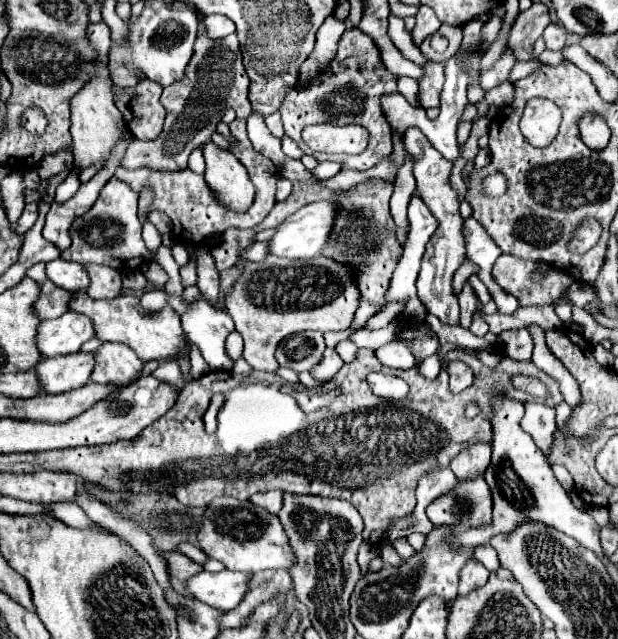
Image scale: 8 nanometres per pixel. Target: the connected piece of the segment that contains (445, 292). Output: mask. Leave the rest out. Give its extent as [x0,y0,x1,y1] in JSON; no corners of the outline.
[404,128,466,326]

